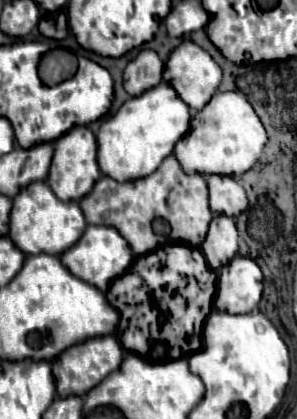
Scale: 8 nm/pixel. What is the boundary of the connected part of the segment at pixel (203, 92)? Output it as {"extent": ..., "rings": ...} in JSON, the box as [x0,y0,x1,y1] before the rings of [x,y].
{"extent":[164,41,222,111],"rings":[[[184,41],[178,49],[172,51],[172,55],[170,55],[168,63],[166,63],[166,69],[164,69],[164,81],[176,89],[176,93],[182,97],[182,101],[186,101],[186,105],[190,109],[200,111],[212,99],[212,95],[216,93],[216,89],[218,89],[218,85],[222,81],[222,69],[196,43]]]}

